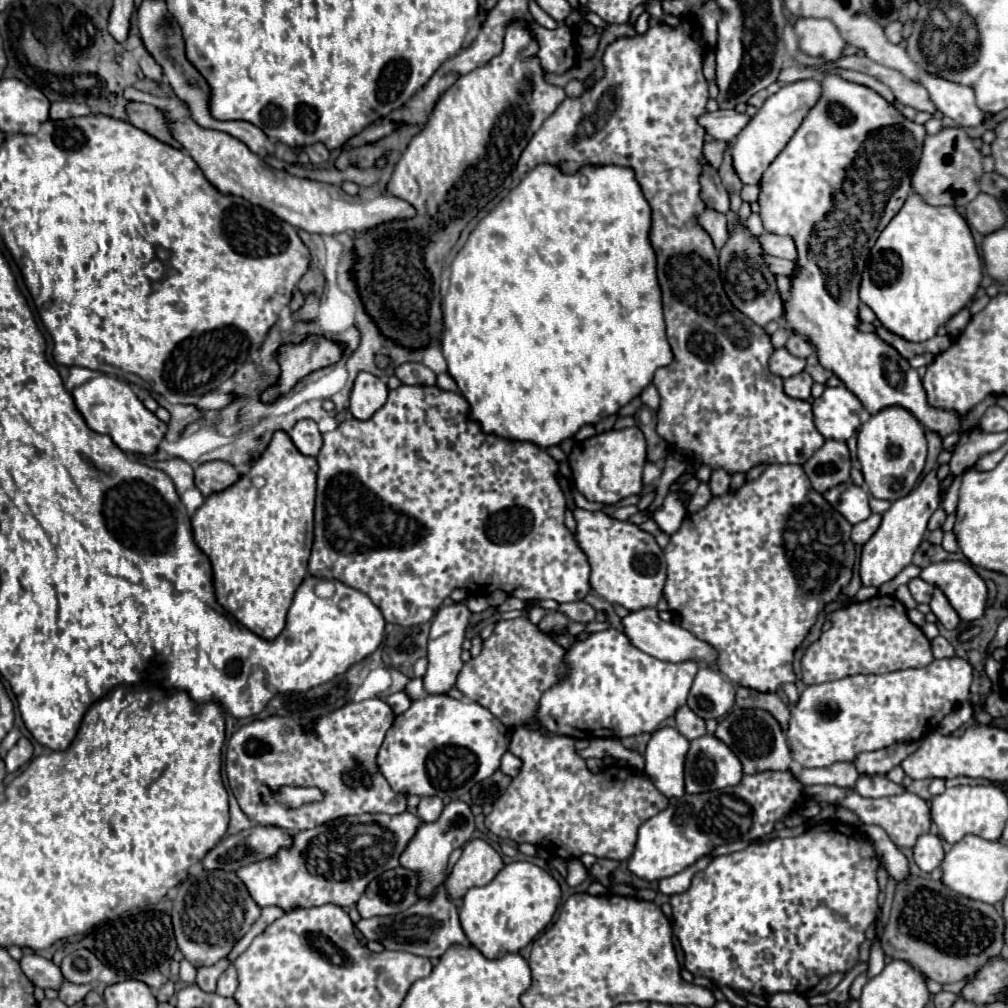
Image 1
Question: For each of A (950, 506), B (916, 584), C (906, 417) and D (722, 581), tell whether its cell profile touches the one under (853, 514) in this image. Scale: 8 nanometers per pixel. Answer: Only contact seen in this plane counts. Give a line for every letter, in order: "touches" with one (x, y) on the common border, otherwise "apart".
A: apart
B: apart
C: touches (867, 490)
D: touches (836, 510)

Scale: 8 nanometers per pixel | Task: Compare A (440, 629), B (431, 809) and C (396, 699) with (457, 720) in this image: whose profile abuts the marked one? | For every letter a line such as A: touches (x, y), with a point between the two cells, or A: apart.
A: touches (435, 694)
B: touches (432, 795)
C: touches (406, 709)

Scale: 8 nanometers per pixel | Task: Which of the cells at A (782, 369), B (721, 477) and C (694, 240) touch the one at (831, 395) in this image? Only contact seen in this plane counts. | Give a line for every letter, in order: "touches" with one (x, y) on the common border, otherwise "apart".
A: apart
B: apart
C: touches (814, 424)

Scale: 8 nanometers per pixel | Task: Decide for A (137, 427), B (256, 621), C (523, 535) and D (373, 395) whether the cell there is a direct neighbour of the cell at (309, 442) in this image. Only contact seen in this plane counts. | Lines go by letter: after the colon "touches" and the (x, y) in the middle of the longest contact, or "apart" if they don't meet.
A: apart
B: touches (296, 447)
C: touches (321, 445)
D: apart

